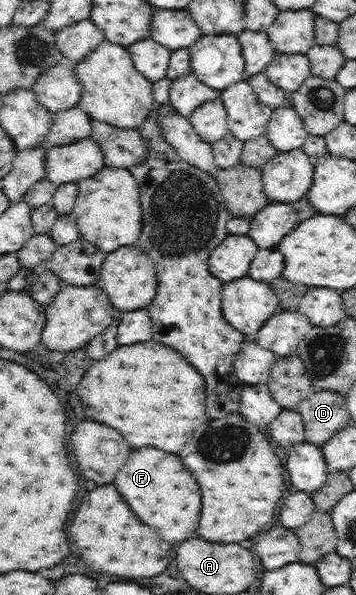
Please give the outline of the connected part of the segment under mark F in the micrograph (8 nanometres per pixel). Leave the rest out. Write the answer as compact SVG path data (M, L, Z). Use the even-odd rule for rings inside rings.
M141 448L121 466L113 484L139 520L153 526L161 540L183 542L195 538L201 510L201 490L177 454L167 454L157 448Z

